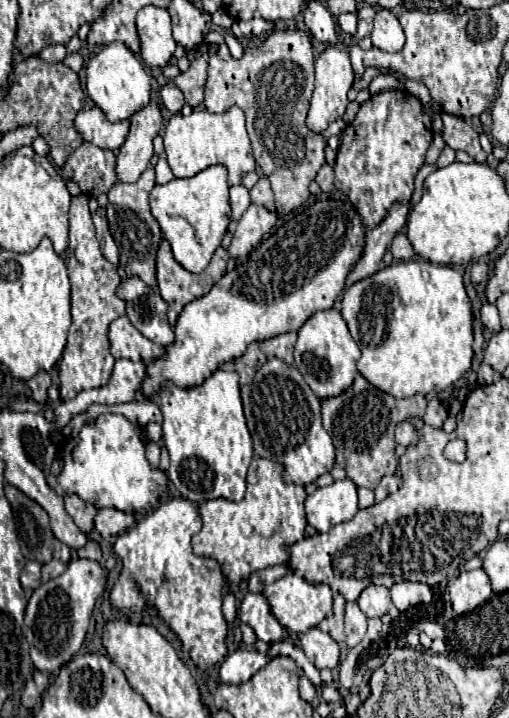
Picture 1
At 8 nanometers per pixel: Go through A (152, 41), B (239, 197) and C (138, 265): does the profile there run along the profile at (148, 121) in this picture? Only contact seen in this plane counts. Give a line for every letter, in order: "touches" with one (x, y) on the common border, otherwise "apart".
A: apart
B: apart
C: touches (137, 179)

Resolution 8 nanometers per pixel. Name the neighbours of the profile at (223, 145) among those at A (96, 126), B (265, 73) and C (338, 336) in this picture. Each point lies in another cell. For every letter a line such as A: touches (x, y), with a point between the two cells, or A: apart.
A: apart
B: touches (245, 124)
C: apart

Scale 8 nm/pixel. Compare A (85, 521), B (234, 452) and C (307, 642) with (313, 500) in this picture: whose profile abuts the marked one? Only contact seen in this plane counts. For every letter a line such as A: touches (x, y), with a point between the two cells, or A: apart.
A: apart
B: apart
C: apart

